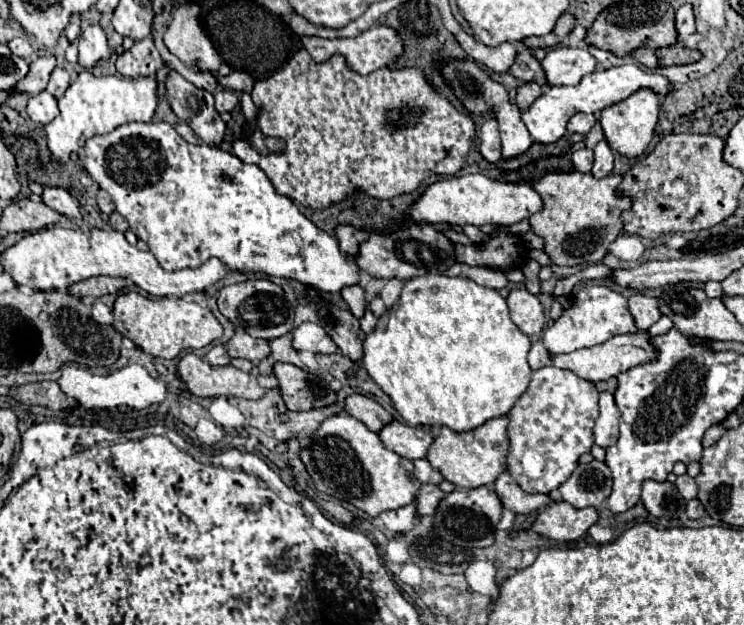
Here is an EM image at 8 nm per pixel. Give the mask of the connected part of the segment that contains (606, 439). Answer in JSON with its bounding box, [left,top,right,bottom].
[594,391,620,449]

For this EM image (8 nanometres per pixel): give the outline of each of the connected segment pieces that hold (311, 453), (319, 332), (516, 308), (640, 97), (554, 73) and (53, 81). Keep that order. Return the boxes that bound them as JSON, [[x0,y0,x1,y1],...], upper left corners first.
[[300,413,420,517],[292,323,338,353],[506,289,546,339],[600,89,660,157],[542,47,596,85],[46,67,70,99]]

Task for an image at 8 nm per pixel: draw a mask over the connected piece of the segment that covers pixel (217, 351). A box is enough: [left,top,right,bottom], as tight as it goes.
[206,345,230,365]

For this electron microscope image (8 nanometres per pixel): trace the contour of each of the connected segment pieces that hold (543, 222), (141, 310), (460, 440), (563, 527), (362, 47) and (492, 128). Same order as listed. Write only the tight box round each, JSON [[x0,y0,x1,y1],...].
[[528,173,630,265],[112,293,222,359],[428,417,508,489],[532,501,598,541],[302,23,404,75],[480,119,500,163]]

